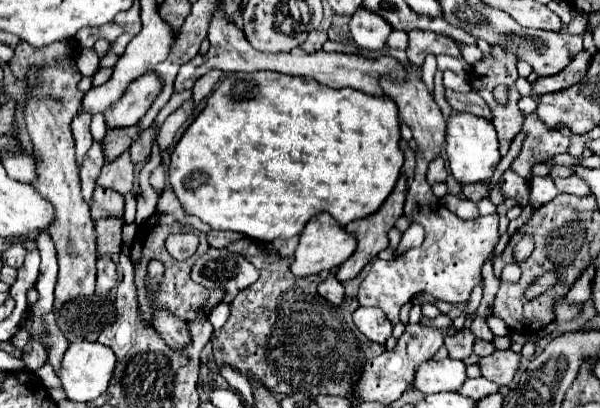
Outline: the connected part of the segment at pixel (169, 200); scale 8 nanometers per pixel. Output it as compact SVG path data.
M164 190L158 200L156 211L158 213L167 213L175 216L178 222L185 226L191 226L201 232L208 233L210 227L204 224L197 217L186 215L175 193L171 190Z

